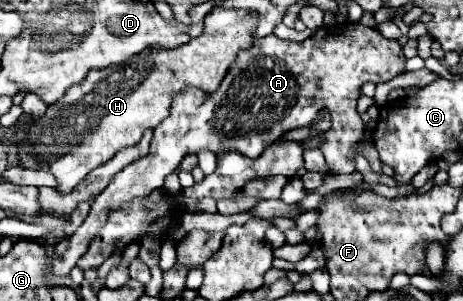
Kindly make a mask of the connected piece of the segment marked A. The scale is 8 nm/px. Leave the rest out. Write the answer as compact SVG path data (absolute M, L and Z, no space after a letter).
M337 24L337 26L323 26L317 32L313 32L311 38L303 42L291 42L291 40L281 40L275 34L257 38L253 48L243 50L239 58L231 64L225 80L221 82L219 90L213 94L203 94L201 90L187 88L179 92L171 104L171 114L155 128L153 140L149 154L127 164L127 168L119 170L113 178L111 184L93 200L89 216L83 220L83 224L77 228L77 232L67 238L57 242L51 252L49 252L49 264L53 274L69 274L71 268L77 264L77 260L87 252L89 242L93 236L105 226L107 218L115 208L119 208L121 202L131 202L133 198L139 196L149 196L157 188L163 186L163 180L167 174L171 174L183 160L185 154L197 154L199 150L211 150L215 154L225 152L225 150L237 150L243 156L257 158L265 146L275 142L279 136L283 136L289 130L307 126L311 124L313 118L321 108L327 108L331 112L331 130L321 134L325 140L319 146L321 152L325 154L327 166L331 174L349 174L355 170L353 166L353 146L363 138L363 122L357 114L357 98L359 98L359 88L365 82L387 82L393 80L395 76L405 72L405 54L401 50L401 44L397 40L385 38L377 28L369 28L363 24Z

